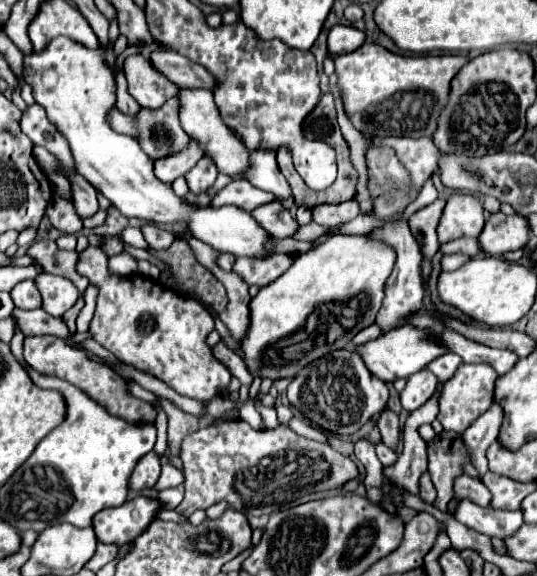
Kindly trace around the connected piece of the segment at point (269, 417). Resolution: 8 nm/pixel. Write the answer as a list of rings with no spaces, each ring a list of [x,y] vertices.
[[[259,394],[255,396],[255,408],[257,408],[257,412],[261,414],[263,424],[265,424],[267,428],[277,428],[277,426],[279,426],[279,424],[277,424],[275,408],[267,408],[267,406],[263,406],[263,404],[261,404],[261,396],[259,396]]]

